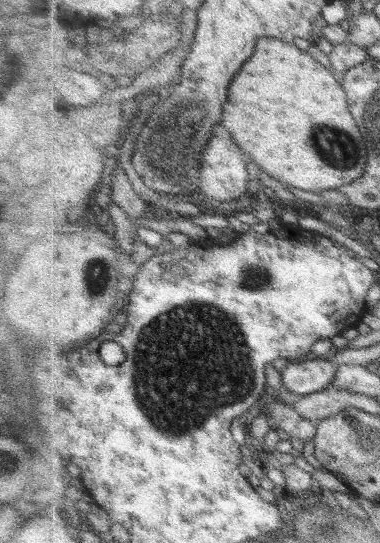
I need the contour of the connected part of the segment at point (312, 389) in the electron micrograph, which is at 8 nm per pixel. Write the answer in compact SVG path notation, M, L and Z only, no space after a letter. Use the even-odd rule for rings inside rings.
M325 358L312 361L290 361L282 370L282 384L297 398L322 392L333 386L339 366Z

